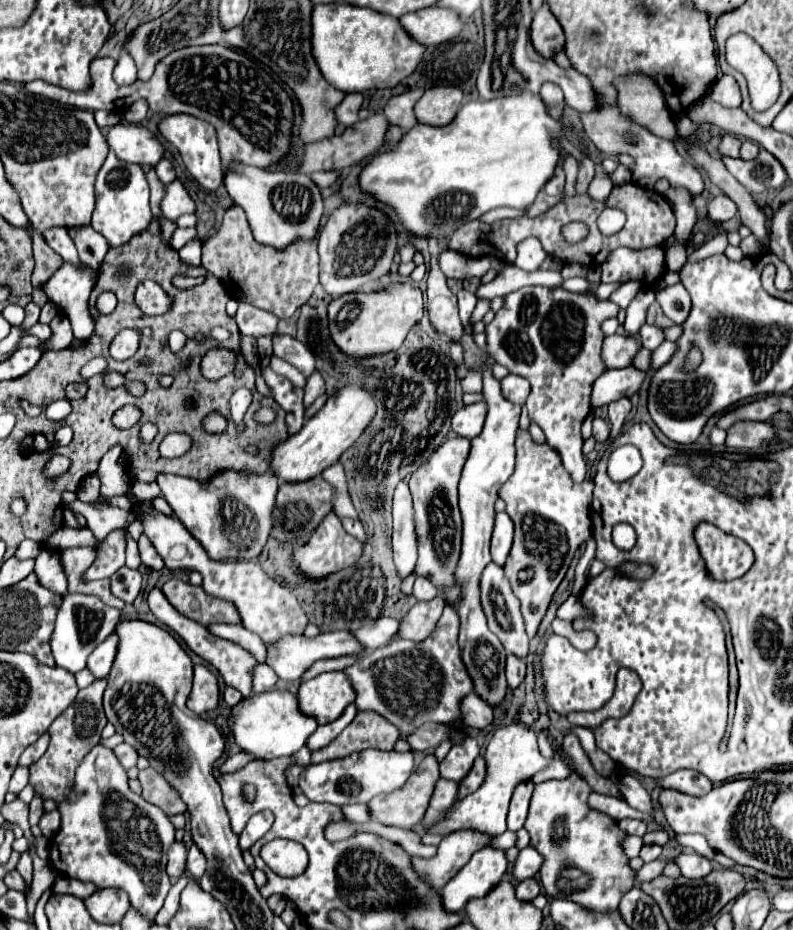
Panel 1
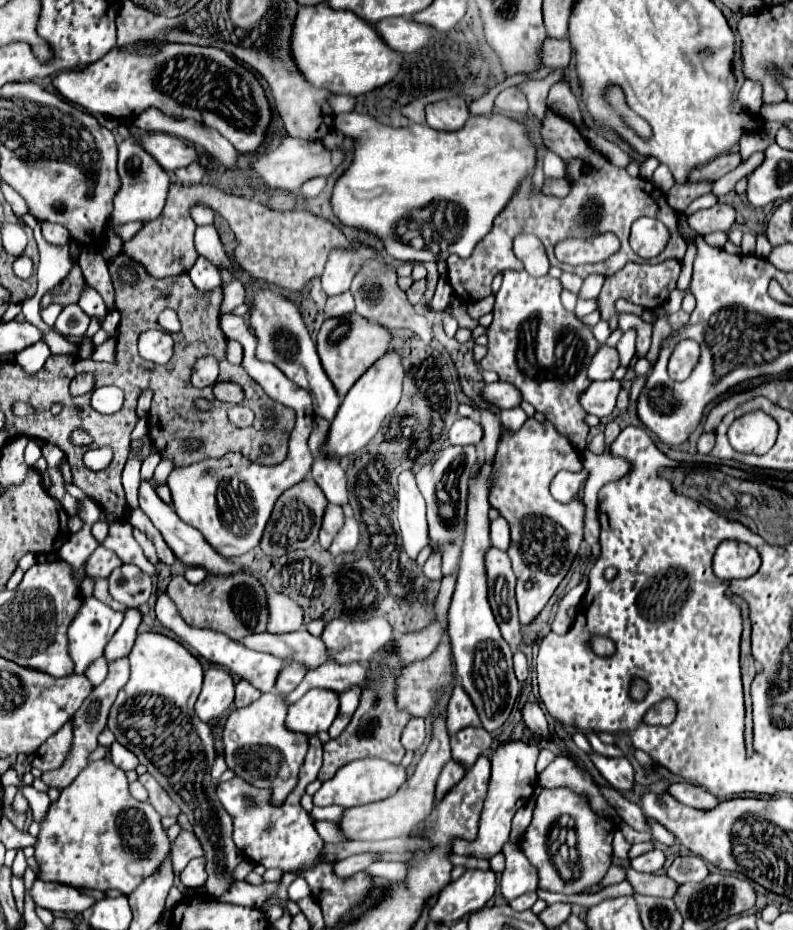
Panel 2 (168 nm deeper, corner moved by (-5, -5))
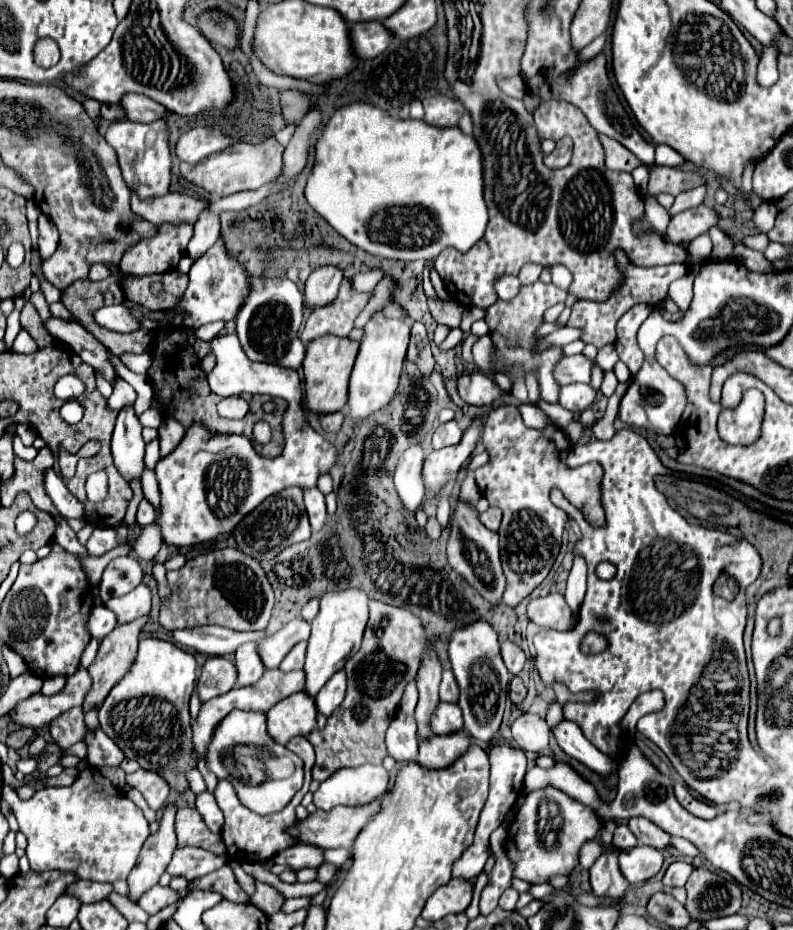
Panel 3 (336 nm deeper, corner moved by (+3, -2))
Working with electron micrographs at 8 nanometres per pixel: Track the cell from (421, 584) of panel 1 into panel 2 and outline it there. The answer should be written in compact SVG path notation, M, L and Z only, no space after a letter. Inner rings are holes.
M432 553L428 557L428 561L424 563L424 573L432 581L440 581L442 579L442 557L440 557L440 553Z

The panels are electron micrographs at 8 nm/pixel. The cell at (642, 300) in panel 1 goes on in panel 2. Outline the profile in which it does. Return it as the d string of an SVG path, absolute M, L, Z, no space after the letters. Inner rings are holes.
M624 331L622 339L616 345L616 351L620 355L620 365L622 367L628 367L630 361L632 361L632 357L634 357L634 341L636 341L634 331Z

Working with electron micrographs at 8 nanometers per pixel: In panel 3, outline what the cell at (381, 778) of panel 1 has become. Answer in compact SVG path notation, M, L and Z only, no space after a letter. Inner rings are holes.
M364 764L342 768L326 778L314 792L314 804L320 810L334 806L362 806L388 790L388 770L384 766Z

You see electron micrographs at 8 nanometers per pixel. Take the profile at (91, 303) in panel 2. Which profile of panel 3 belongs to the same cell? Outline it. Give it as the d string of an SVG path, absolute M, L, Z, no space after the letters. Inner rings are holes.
M124 304L98 308L98 312L94 312L94 322L100 324L102 328L116 330L116 332L134 332L134 330L138 330L138 322L128 314L128 308Z

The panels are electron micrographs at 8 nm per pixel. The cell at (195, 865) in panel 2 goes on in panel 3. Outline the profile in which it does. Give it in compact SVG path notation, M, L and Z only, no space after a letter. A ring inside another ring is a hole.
M180 848L174 852L172 862L168 864L170 876L184 876L188 882L202 878L228 862L228 856L214 856L204 848Z

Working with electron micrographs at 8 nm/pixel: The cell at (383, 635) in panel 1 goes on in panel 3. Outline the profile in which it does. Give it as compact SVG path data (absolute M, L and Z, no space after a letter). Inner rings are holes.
M348 588L348 590L336 590L328 592L320 598L320 612L312 620L312 634L308 638L308 652L306 652L306 688L304 692L310 696L316 696L318 690L326 684L326 680L344 668L346 660L358 652L362 642L362 632L366 630L368 620L368 598L362 590Z

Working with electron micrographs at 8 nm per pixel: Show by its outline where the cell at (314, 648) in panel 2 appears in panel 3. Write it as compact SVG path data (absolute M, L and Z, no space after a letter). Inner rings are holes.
M198 626L198 628L186 628L186 630L174 630L174 640L180 642L182 646L210 654L210 656L226 656L234 654L238 646L244 642L258 642L266 638L266 632L236 632L224 626Z

